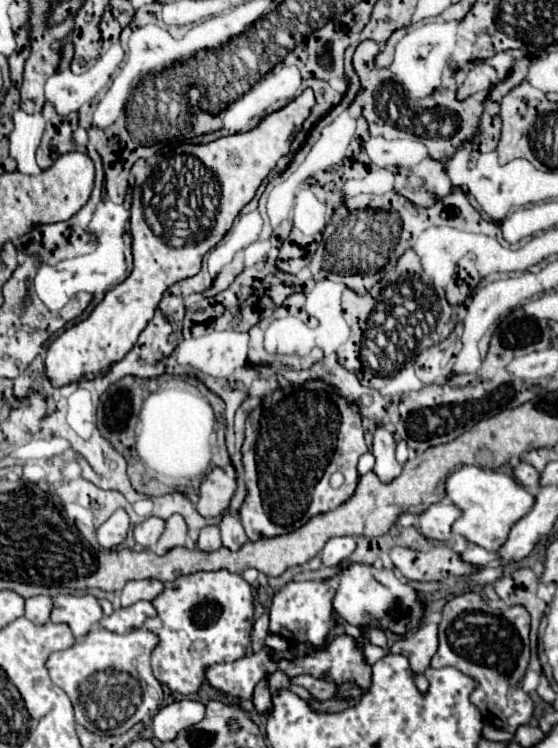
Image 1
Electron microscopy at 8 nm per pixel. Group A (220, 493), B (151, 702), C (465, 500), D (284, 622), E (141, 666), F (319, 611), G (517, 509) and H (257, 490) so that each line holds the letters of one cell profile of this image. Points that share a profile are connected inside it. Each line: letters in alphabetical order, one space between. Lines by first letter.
A
B E
C G
D F
H

